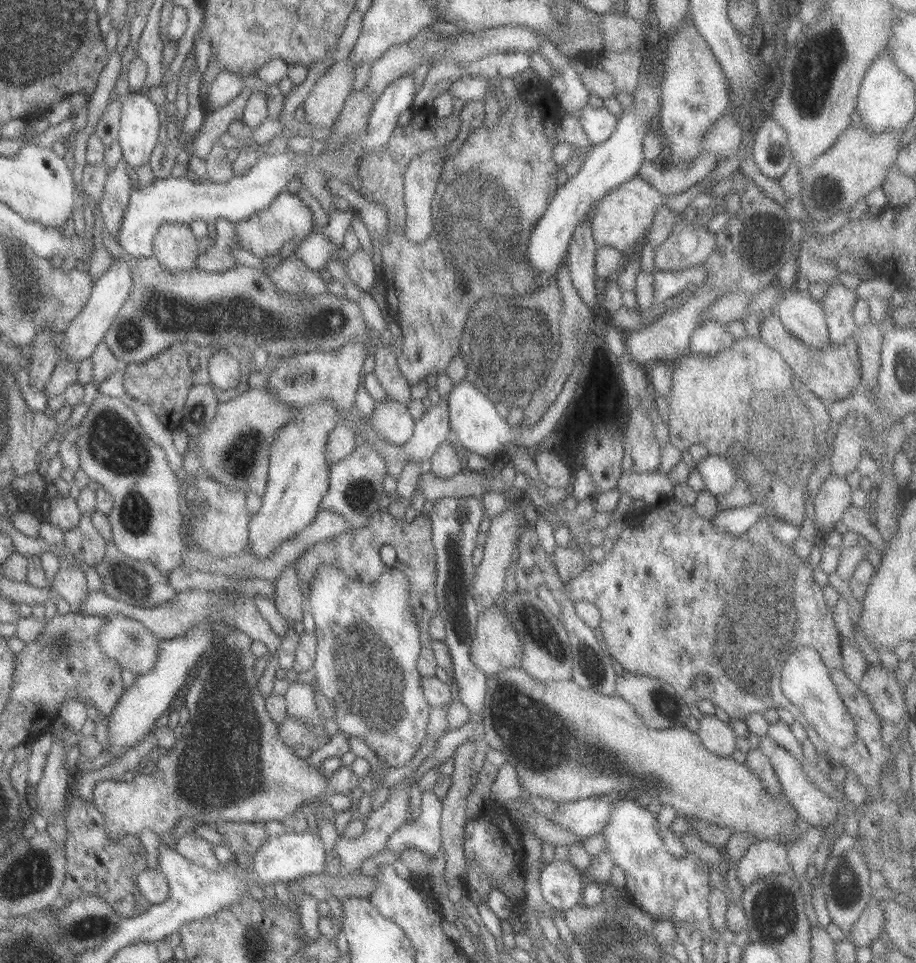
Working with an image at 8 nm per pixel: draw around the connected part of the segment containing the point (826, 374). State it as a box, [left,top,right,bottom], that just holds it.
[758,312,861,405]

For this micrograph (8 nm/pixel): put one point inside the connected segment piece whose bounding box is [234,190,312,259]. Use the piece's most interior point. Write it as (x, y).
(262, 233)

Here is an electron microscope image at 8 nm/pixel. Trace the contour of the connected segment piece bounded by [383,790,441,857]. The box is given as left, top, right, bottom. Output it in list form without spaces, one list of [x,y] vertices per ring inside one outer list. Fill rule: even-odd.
[[[431,790],[421,793],[421,811],[417,819],[391,832],[383,851],[393,853],[406,847],[434,857],[440,847],[440,808],[441,803]]]

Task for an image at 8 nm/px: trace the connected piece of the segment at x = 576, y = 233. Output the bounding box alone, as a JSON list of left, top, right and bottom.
[564,216,596,308]

